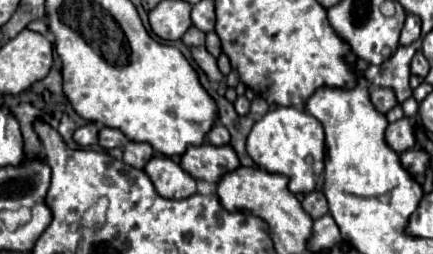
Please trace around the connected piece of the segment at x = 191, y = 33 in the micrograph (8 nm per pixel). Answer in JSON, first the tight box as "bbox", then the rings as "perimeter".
{"bbox":[182,27,206,47],"perimeter":[[[190,27],[184,33],[184,37],[182,37],[184,45],[188,45],[188,47],[192,47],[192,45],[204,45],[204,39],[206,39],[206,35],[202,31],[198,31],[196,27]]]}

